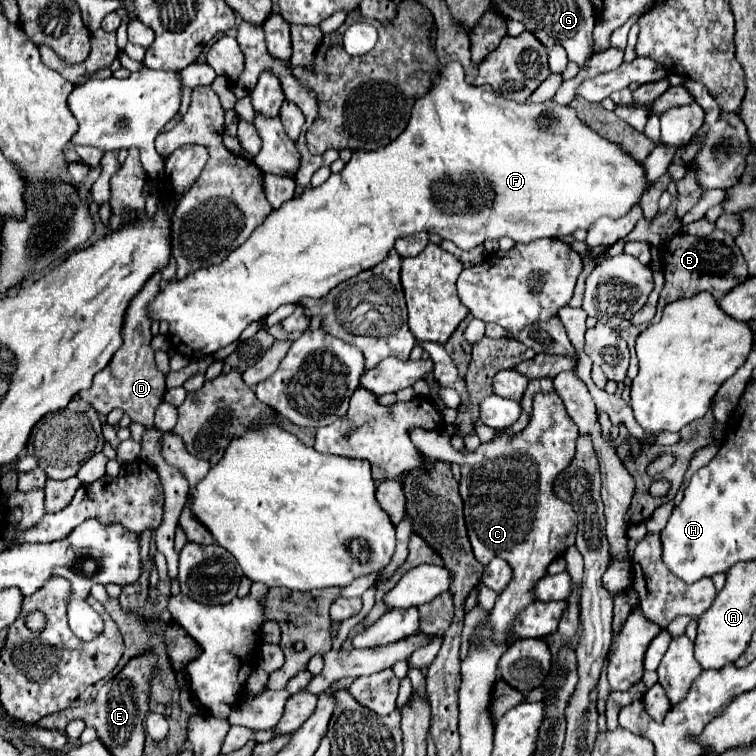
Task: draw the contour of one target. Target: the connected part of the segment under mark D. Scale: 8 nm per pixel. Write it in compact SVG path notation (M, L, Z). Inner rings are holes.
M154 272L150 280L144 284L144 288L132 298L132 304L128 304L128 314L124 316L124 328L122 328L122 346L116 356L112 356L112 364L104 368L104 372L94 376L94 384L88 390L80 390L78 396L86 402L90 402L98 414L108 414L114 408L124 410L134 422L140 422L144 426L154 424L154 410L162 402L166 392L166 376L158 372L154 364L154 350L150 348L150 320L146 316L146 306L154 300L154 296L160 292L160 272Z

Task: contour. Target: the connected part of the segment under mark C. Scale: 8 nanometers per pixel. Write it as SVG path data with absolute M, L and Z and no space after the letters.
M554 390L534 396L532 416L522 432L514 436L506 430L496 432L494 440L480 444L474 452L454 450L446 430L412 428L410 432L412 444L416 444L426 458L460 466L460 496L464 500L464 516L476 560L488 564L494 556L500 556L512 568L512 580L498 594L490 612L496 642L506 644L506 632L514 618L534 602L532 588L536 580L546 574L554 558L560 558L574 544L576 514L572 504L554 494L554 480L572 462L576 438L578 428Z

